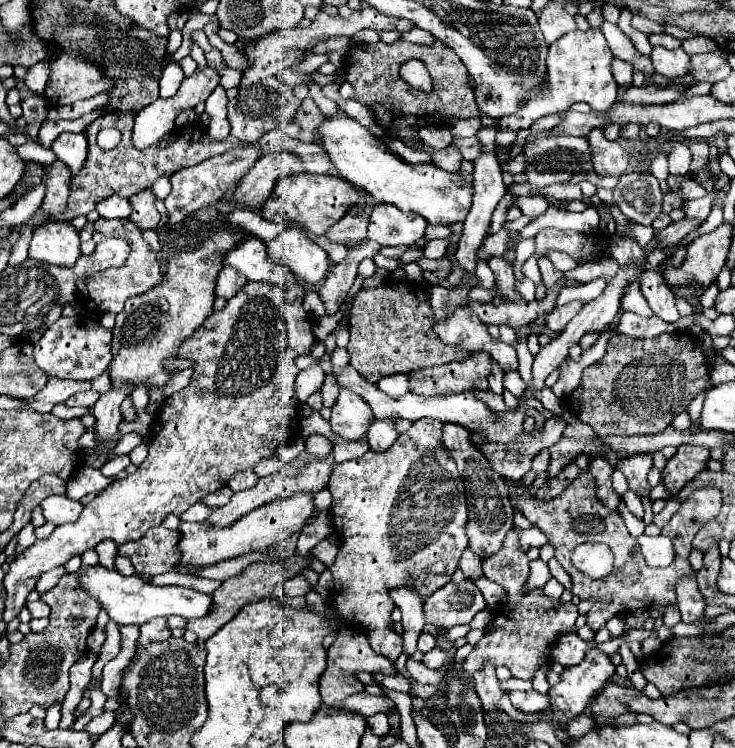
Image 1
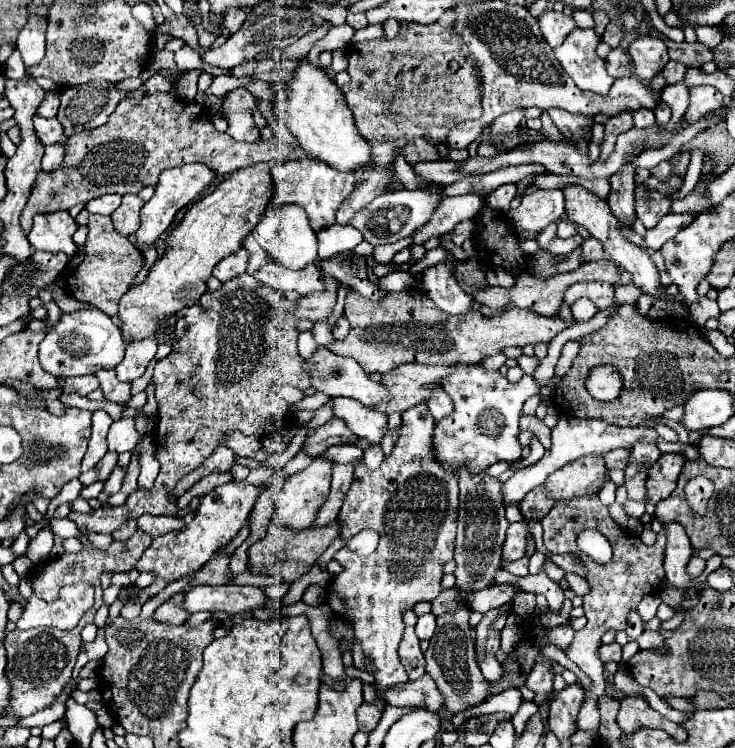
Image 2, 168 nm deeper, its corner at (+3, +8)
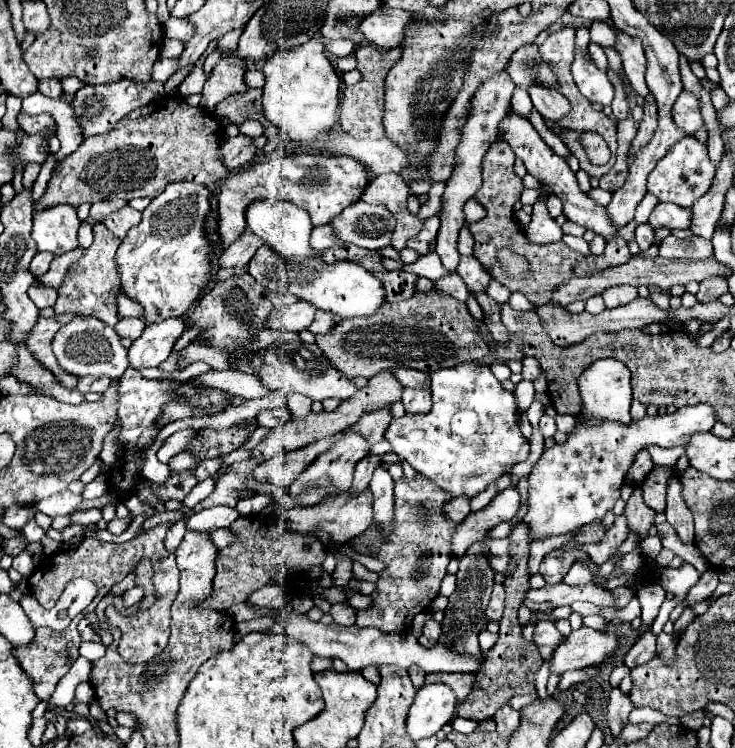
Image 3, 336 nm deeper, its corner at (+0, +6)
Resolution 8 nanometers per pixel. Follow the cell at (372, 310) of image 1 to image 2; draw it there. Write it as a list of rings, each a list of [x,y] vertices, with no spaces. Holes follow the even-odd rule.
[[[409,288],[409,290],[401,290],[401,292],[389,292],[383,300],[373,302],[363,298],[361,294],[357,294],[355,290],[351,290],[345,298],[345,316],[351,322],[351,330],[347,334],[345,340],[341,342],[333,342],[327,348],[335,354],[353,358],[357,364],[361,364],[361,368],[365,372],[389,372],[391,368],[397,368],[399,364],[407,364],[407,362],[417,362],[417,364],[445,364],[445,366],[453,366],[453,364],[481,364],[487,356],[495,356],[499,352],[503,352],[509,346],[519,346],[523,348],[525,344],[539,344],[539,342],[551,342],[561,330],[569,328],[575,324],[575,320],[571,318],[571,322],[565,322],[559,314],[555,316],[537,316],[537,312],[529,312],[527,308],[509,308],[507,312],[503,312],[501,316],[483,316],[479,310],[469,310],[465,316],[449,316],[445,312],[441,312],[433,300],[429,300],[423,292]]]

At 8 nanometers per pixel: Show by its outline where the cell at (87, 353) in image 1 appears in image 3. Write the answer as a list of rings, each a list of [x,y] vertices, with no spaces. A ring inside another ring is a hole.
[[[76,316],[70,320],[52,340],[52,352],[58,360],[58,366],[72,374],[72,376],[106,376],[106,378],[120,378],[128,368],[126,348],[122,346],[120,336],[114,332],[112,326],[104,324],[94,316]]]

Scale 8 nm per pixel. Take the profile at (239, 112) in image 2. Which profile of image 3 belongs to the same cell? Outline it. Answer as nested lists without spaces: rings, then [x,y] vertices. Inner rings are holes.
[[[238,134],[236,138],[224,138],[222,142],[222,156],[224,156],[228,170],[236,170],[244,166],[246,162],[250,162],[254,152],[256,152],[256,146],[254,146],[252,136]]]

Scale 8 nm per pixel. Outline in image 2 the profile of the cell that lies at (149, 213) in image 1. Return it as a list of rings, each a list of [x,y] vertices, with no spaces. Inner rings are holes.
[[[125,194],[121,206],[111,214],[111,220],[115,224],[115,230],[121,236],[131,236],[139,228],[139,210],[143,206],[143,200],[135,194]]]

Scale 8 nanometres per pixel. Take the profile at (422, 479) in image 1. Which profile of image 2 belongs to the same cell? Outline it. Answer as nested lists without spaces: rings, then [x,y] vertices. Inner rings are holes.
[[[425,402],[409,408],[407,412],[401,414],[403,426],[401,426],[401,438],[397,446],[393,448],[393,454],[387,456],[381,464],[379,470],[367,470],[363,460],[353,462],[355,466],[355,480],[351,484],[351,490],[345,496],[343,508],[339,512],[341,518],[341,540],[347,542],[353,538],[357,532],[365,528],[375,528],[379,532],[381,542],[377,546],[377,552],[371,556],[363,558],[351,552],[347,546],[343,546],[337,554],[335,560],[345,568],[339,576],[333,578],[333,592],[327,596],[327,604],[333,608],[333,612],[349,622],[353,626],[355,638],[361,642],[363,656],[365,656],[365,670],[375,678],[375,688],[377,688],[377,700],[371,704],[363,704],[357,712],[357,722],[359,730],[363,732],[373,732],[375,726],[381,720],[381,714],[385,710],[385,692],[397,684],[407,682],[407,672],[399,660],[397,648],[403,638],[403,618],[401,614],[405,610],[411,610],[419,602],[431,602],[439,596],[441,592],[441,576],[443,576],[443,564],[453,558],[455,550],[455,530],[457,530],[457,506],[459,506],[459,488],[457,488],[457,478],[445,470],[435,458],[433,458],[433,426],[435,420],[429,416],[429,408]]]

